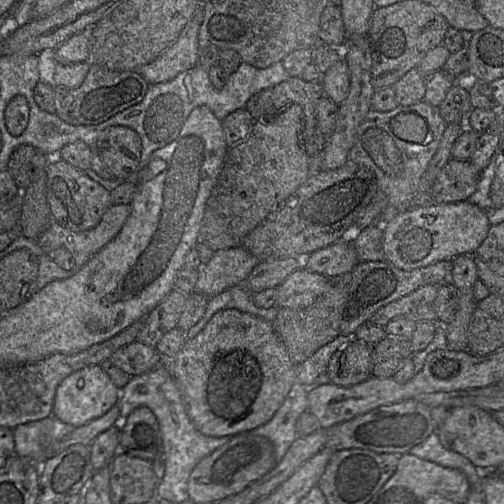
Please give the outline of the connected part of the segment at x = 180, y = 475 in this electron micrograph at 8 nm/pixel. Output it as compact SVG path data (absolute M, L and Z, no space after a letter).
M158 365L147 373L131 376L121 389L118 405L121 419L140 406L148 407L157 419L162 436L165 473L158 482L155 498L175 503L189 500L187 487L190 473L201 459L225 444L231 436L210 437L194 427L185 411L179 388L168 365Z

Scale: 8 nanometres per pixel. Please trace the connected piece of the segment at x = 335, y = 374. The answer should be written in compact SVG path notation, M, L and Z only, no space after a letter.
M357 339L341 346L332 355L327 366L331 383L338 386L353 386L371 376L370 345Z

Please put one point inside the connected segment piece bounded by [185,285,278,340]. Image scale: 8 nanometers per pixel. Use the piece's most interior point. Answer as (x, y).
(238, 297)

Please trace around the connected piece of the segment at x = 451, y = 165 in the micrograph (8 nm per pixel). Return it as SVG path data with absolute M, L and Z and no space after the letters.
M451 158L431 186L431 202L448 204L468 200L477 188L480 173L469 160Z

